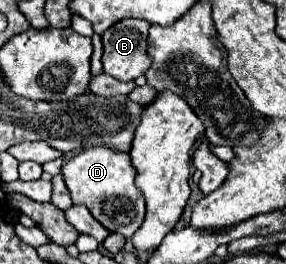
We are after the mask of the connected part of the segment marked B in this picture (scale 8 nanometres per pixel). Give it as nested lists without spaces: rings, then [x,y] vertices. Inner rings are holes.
[[[127,18],[103,32],[103,70],[107,74],[129,82],[149,70],[149,26],[151,24],[145,20]]]

